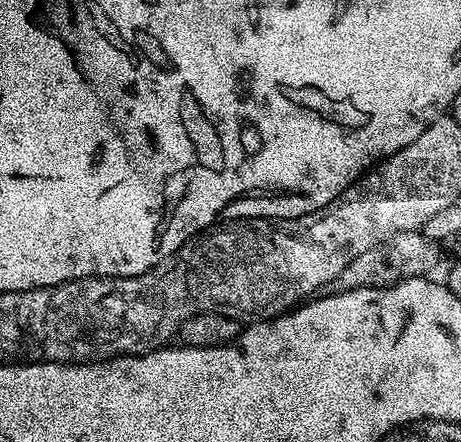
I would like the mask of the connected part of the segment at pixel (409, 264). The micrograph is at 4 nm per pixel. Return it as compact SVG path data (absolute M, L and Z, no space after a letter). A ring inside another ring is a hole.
M399 231L399 235L391 235L391 239L383 239L371 251L363 251L331 279L316 291L317 297L330 297L332 293L346 293L356 289L386 289L389 285L398 285L416 277L429 277L432 269L441 261L442 246L436 241L427 239L420 231Z

